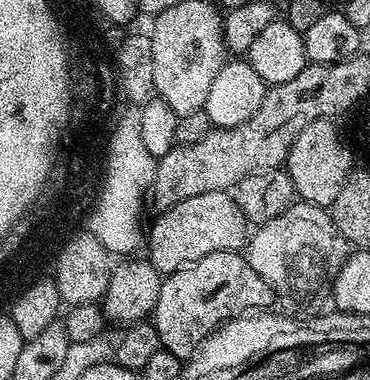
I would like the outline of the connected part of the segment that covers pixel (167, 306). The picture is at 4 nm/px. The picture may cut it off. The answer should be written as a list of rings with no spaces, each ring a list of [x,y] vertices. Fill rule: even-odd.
[[[233,250],[213,252],[209,256],[201,256],[201,260],[189,263],[179,270],[166,275],[159,283],[159,295],[153,311],[153,325],[159,333],[159,344],[164,351],[168,350],[175,358],[190,359],[198,350],[203,340],[218,330],[224,322],[231,321],[236,316],[246,315],[248,312],[259,312],[273,299],[273,291],[257,272],[247,262],[242,253]]]

